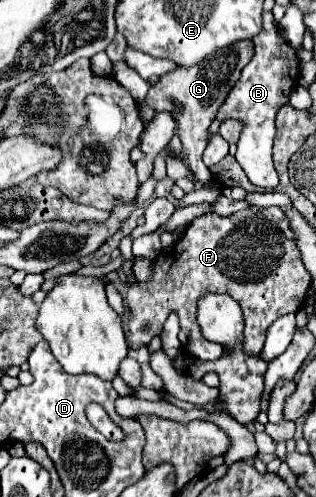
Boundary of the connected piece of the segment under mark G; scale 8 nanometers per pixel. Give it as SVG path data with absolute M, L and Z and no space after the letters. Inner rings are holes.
M252 40L234 42L232 46L226 46L226 48L218 50L218 52L214 52L210 58L206 58L204 62L200 62L200 64L196 64L192 68L180 66L178 70L170 72L170 74L164 74L160 78L160 82L154 84L152 90L146 94L144 102L152 110L168 110L168 112L172 112L174 120L182 126L182 130L178 130L180 140L182 140L182 154L180 156L188 158L190 170L196 174L196 178L200 182L214 180L212 174L210 174L210 170L202 162L202 152L204 152L204 148L208 144L206 142L208 126L214 120L218 106L224 102L224 98L232 90L234 82L238 80L242 68L252 60L252 56L254 56L254 44L252 44ZM174 102L180 102L184 106L182 114L174 114L174 106L172 106Z

